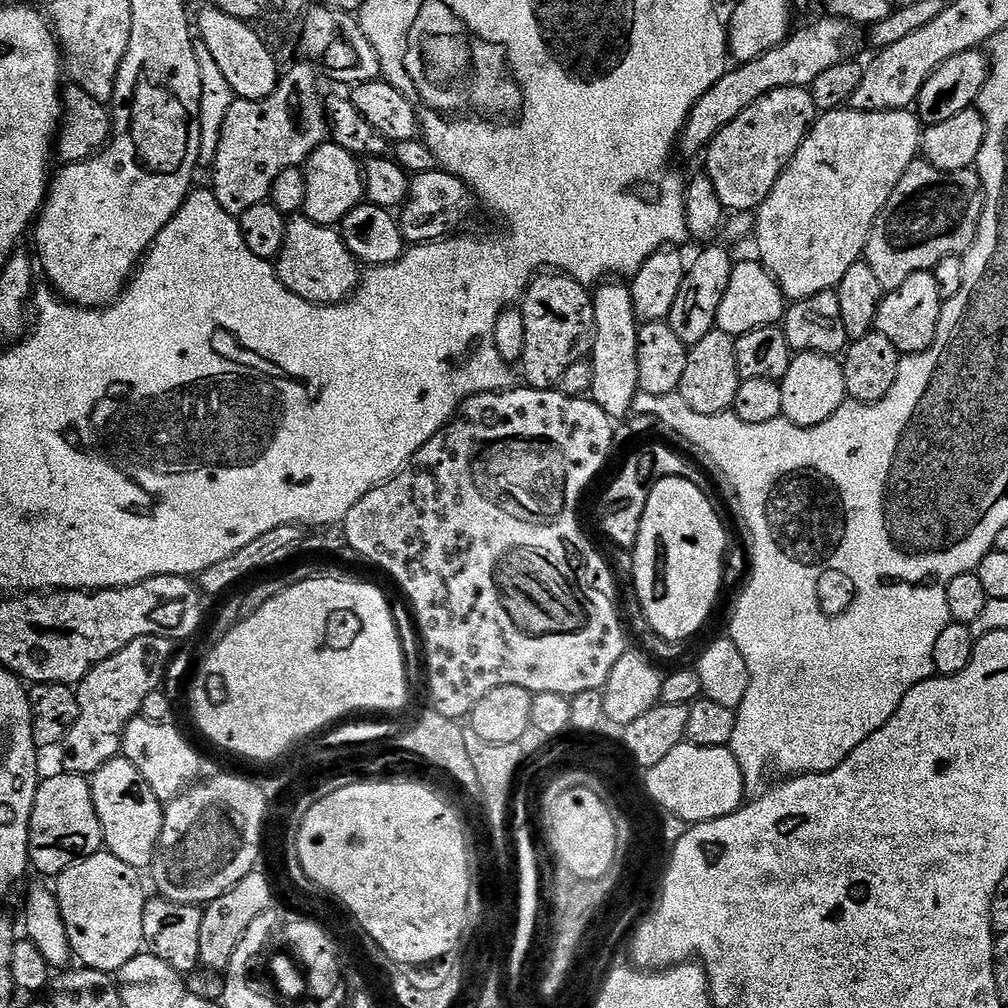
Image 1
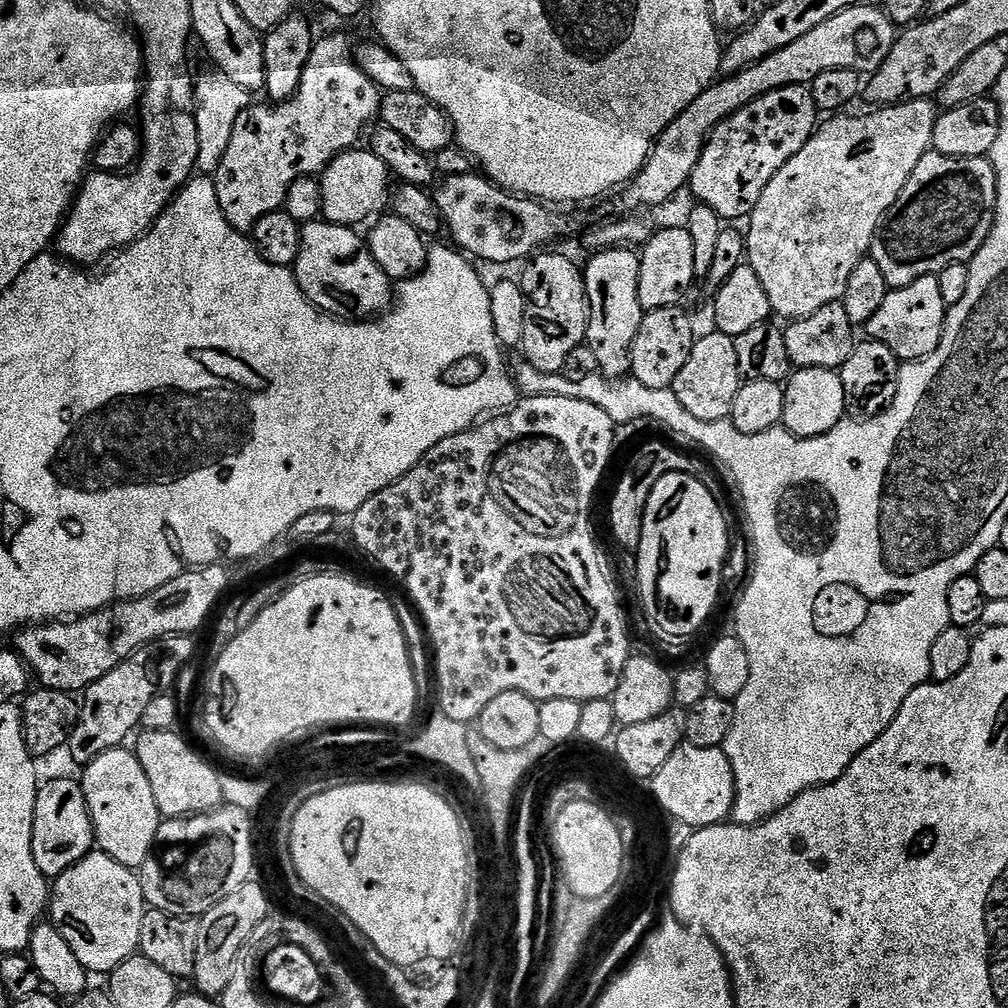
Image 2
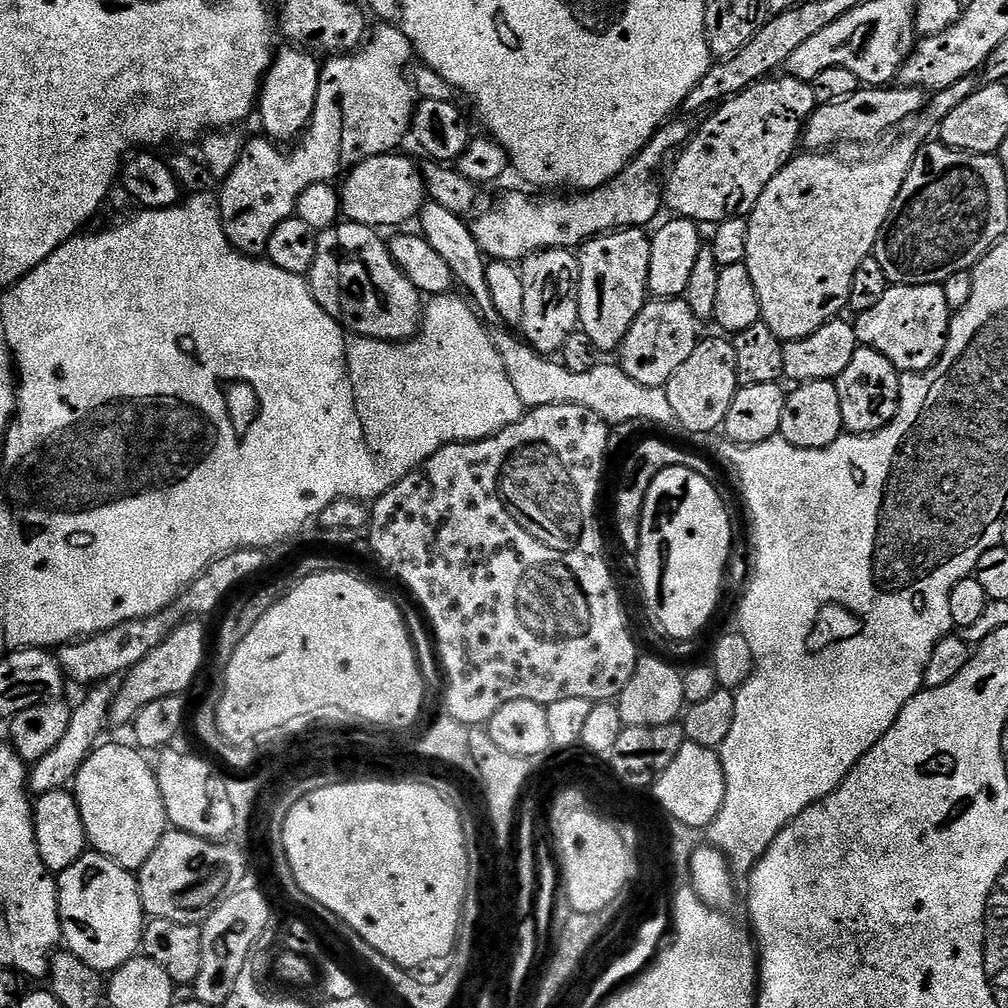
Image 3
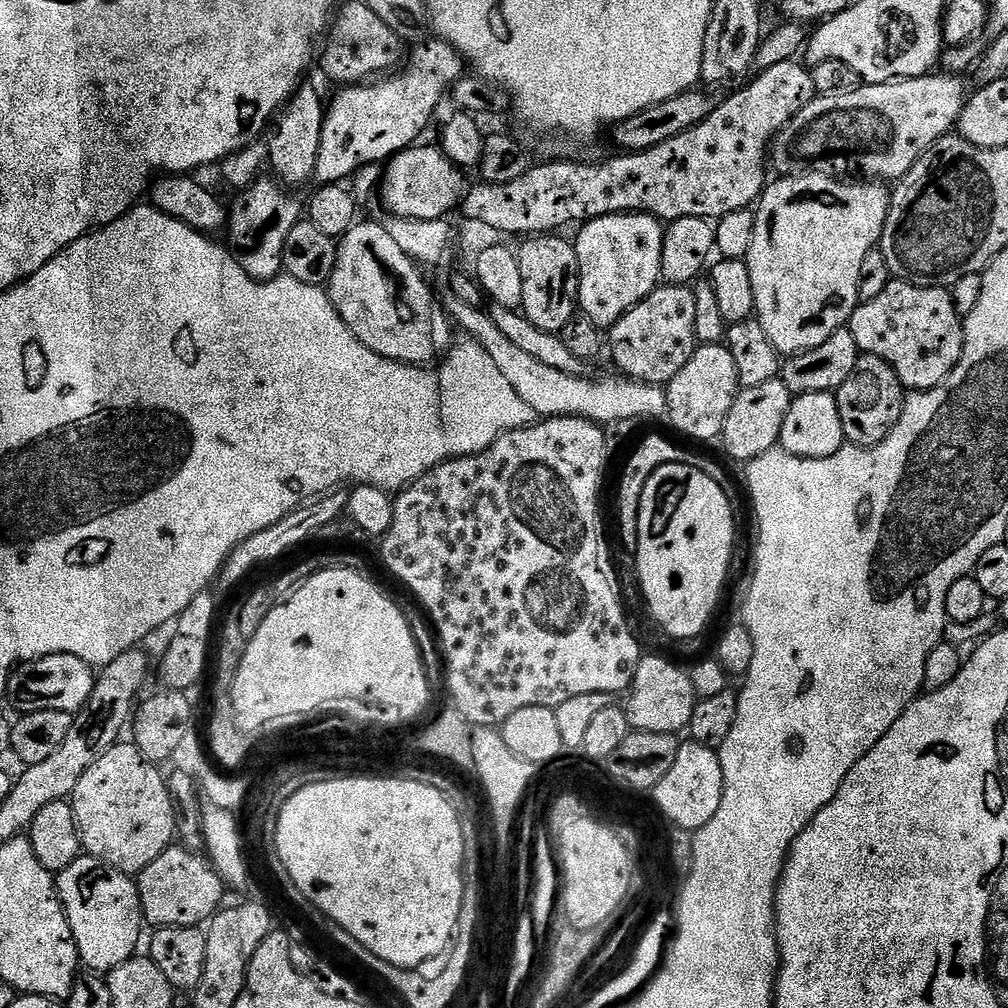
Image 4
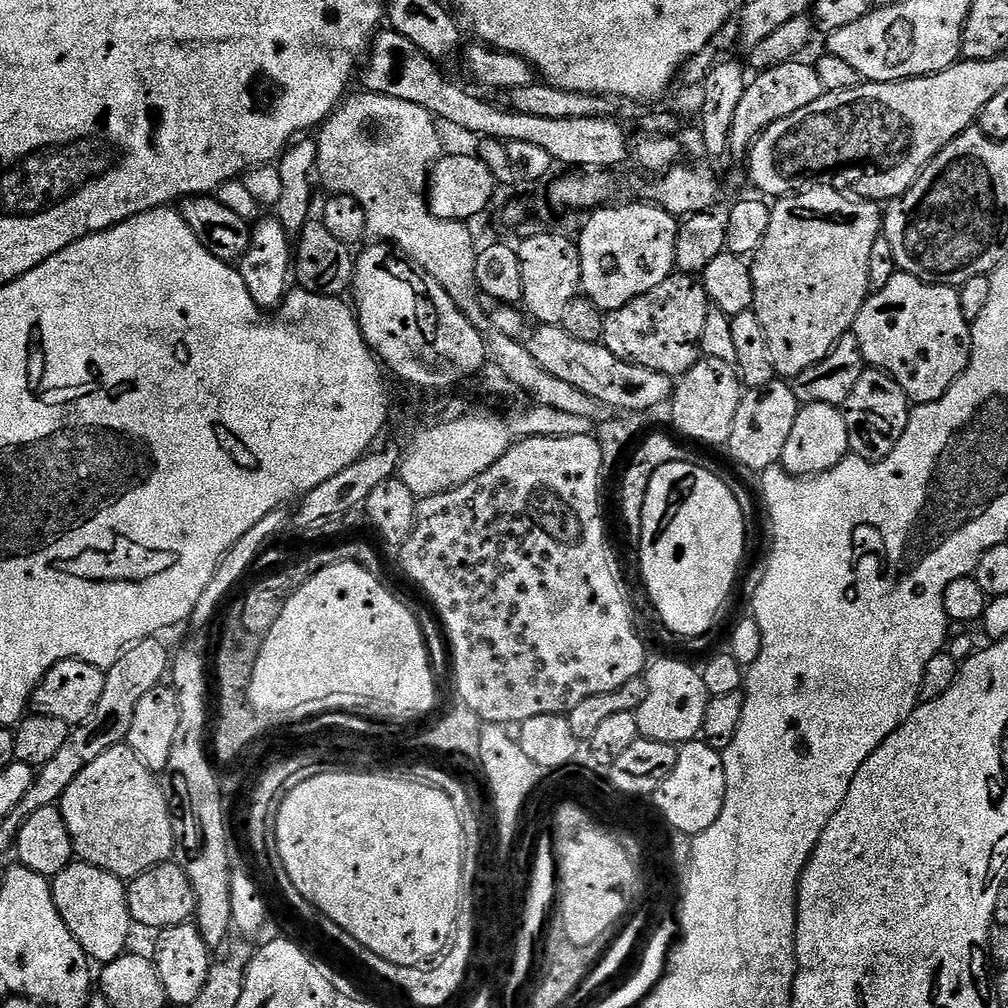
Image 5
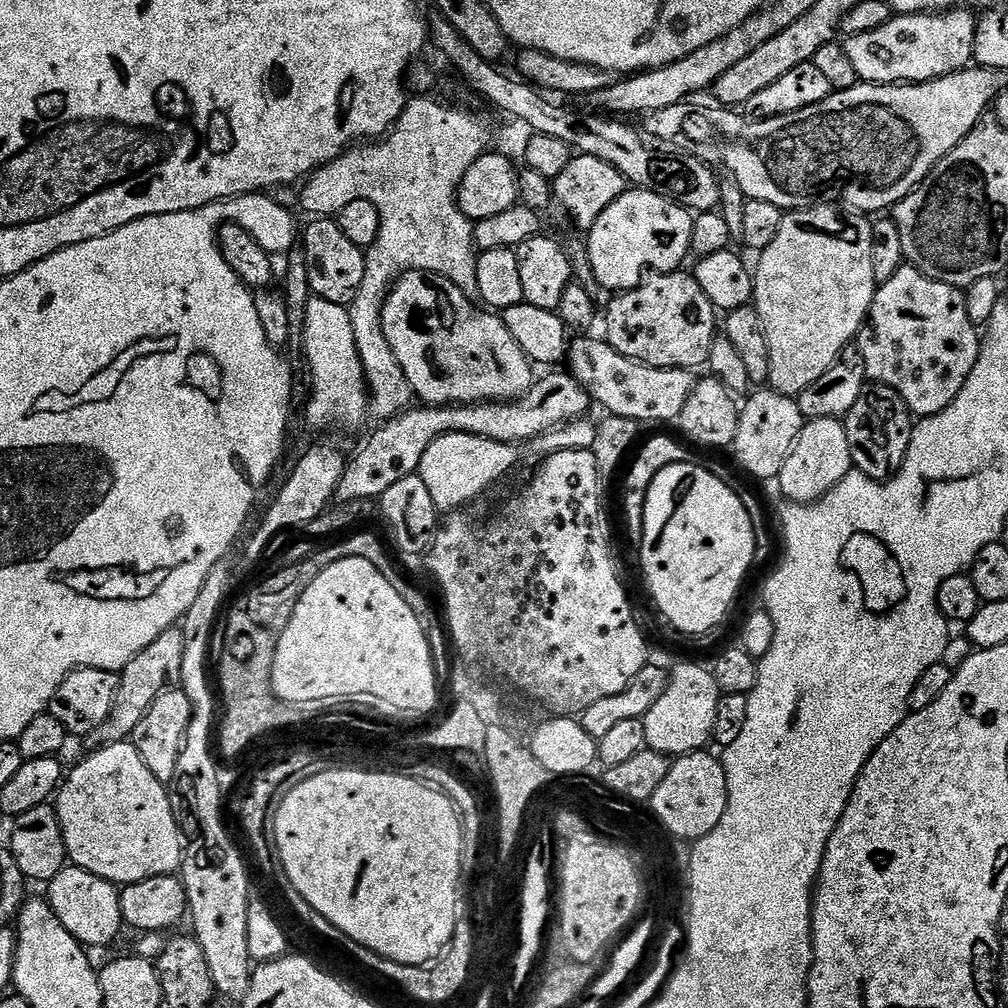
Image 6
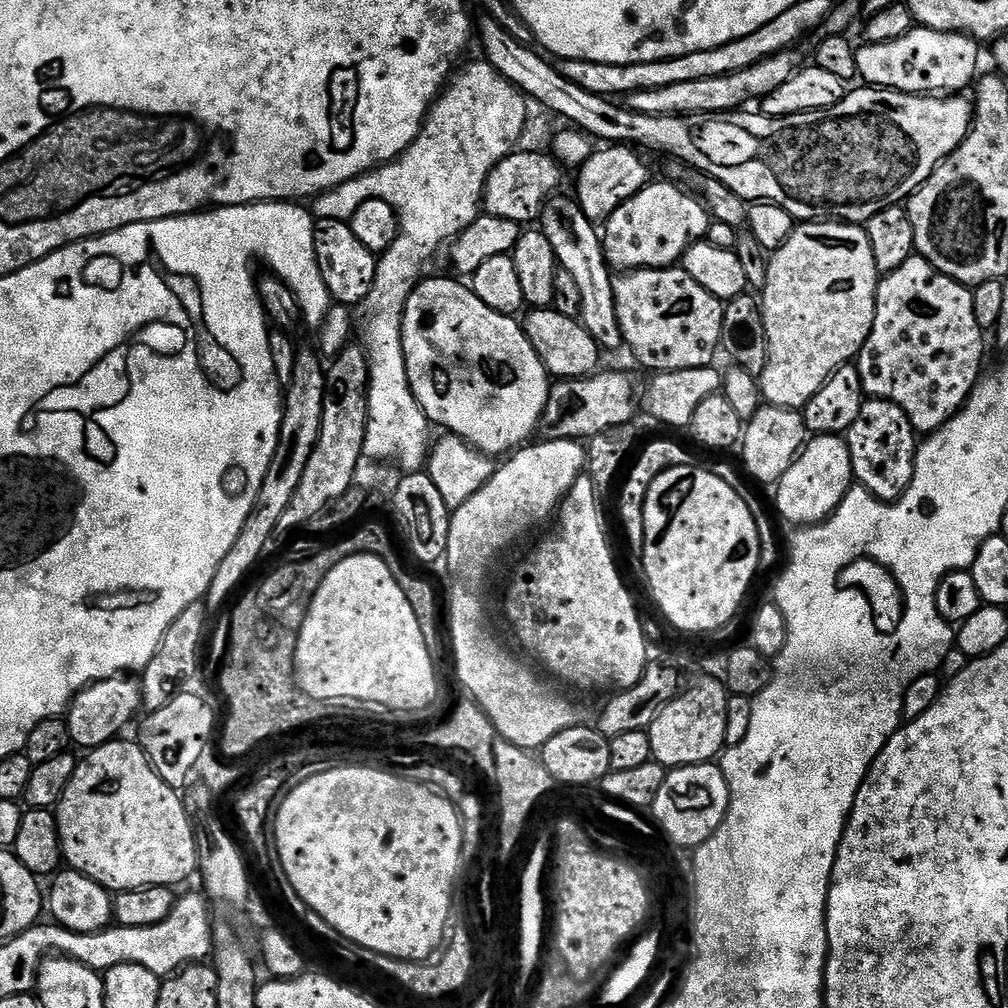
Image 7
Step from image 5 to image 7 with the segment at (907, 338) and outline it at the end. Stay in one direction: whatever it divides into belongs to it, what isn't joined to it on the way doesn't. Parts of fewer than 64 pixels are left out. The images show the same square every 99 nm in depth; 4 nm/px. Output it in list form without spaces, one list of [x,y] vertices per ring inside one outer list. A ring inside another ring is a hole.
[[[913,254],[898,270],[887,273],[876,288],[876,313],[870,338],[862,346],[858,367],[864,395],[878,400],[893,400],[910,418],[917,433],[927,434],[943,426],[968,403],[976,381],[981,379],[985,333],[974,318],[972,288],[942,274],[930,262]]]

